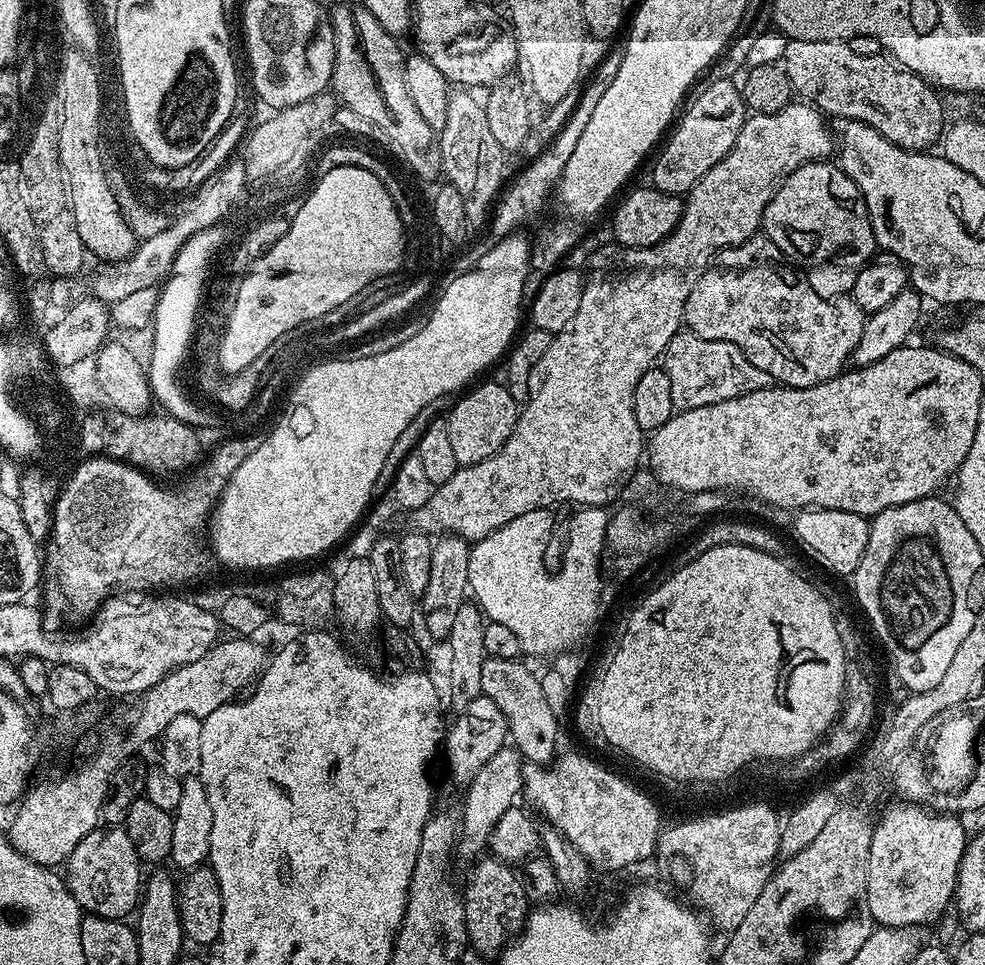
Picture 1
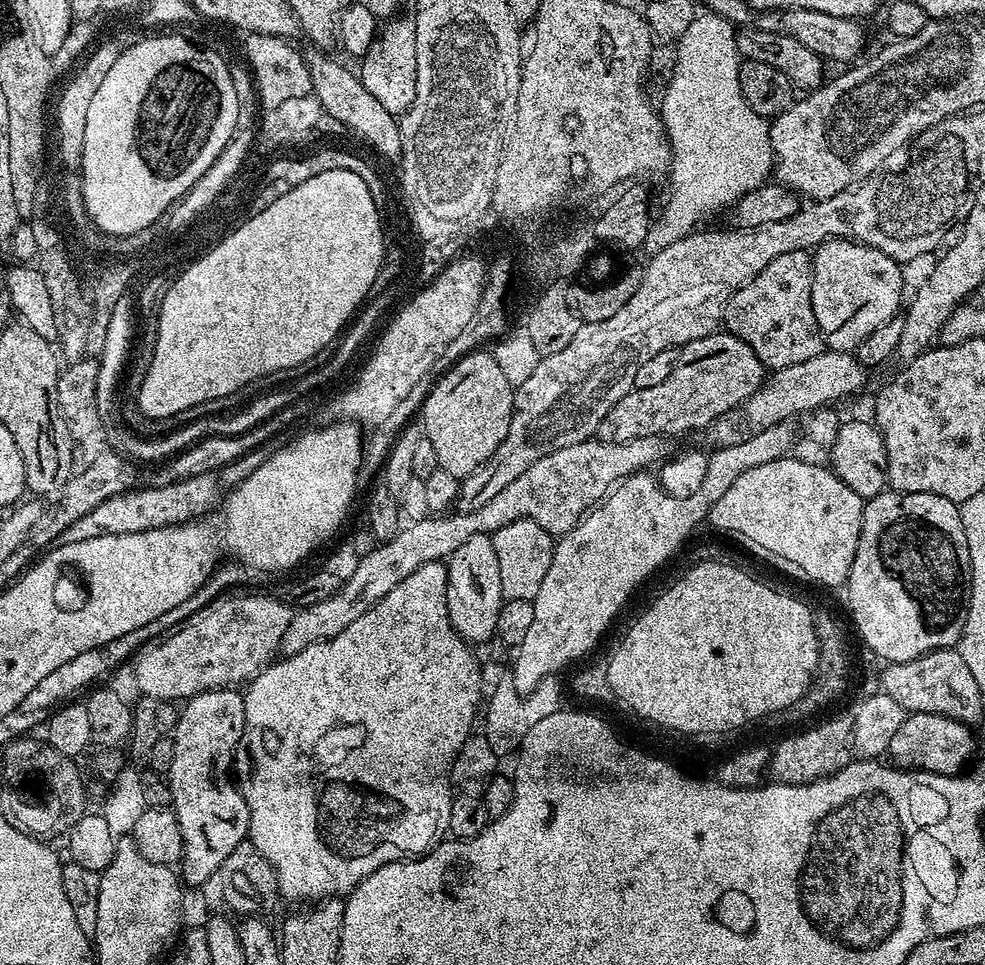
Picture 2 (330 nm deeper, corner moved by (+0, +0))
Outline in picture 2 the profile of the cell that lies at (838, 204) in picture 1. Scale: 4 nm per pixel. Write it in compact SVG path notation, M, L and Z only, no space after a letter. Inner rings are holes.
M828 240L811 253L812 258L812 309L818 330L825 345L834 352L852 352L878 326L901 311L904 296L904 272L901 265L882 250L874 250L856 240Z

